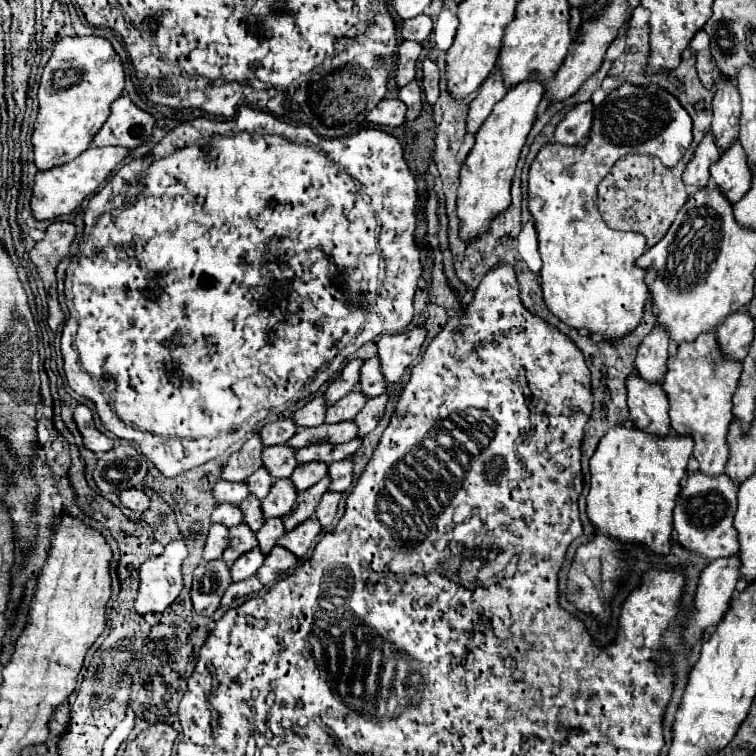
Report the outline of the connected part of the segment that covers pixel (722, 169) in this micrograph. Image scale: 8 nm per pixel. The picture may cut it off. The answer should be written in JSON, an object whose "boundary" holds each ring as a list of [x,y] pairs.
{"boundary":[[[740,139],[720,153],[720,159],[710,167],[710,173],[714,183],[724,191],[724,195],[728,195],[732,203],[742,199],[750,187],[752,171]]]}

